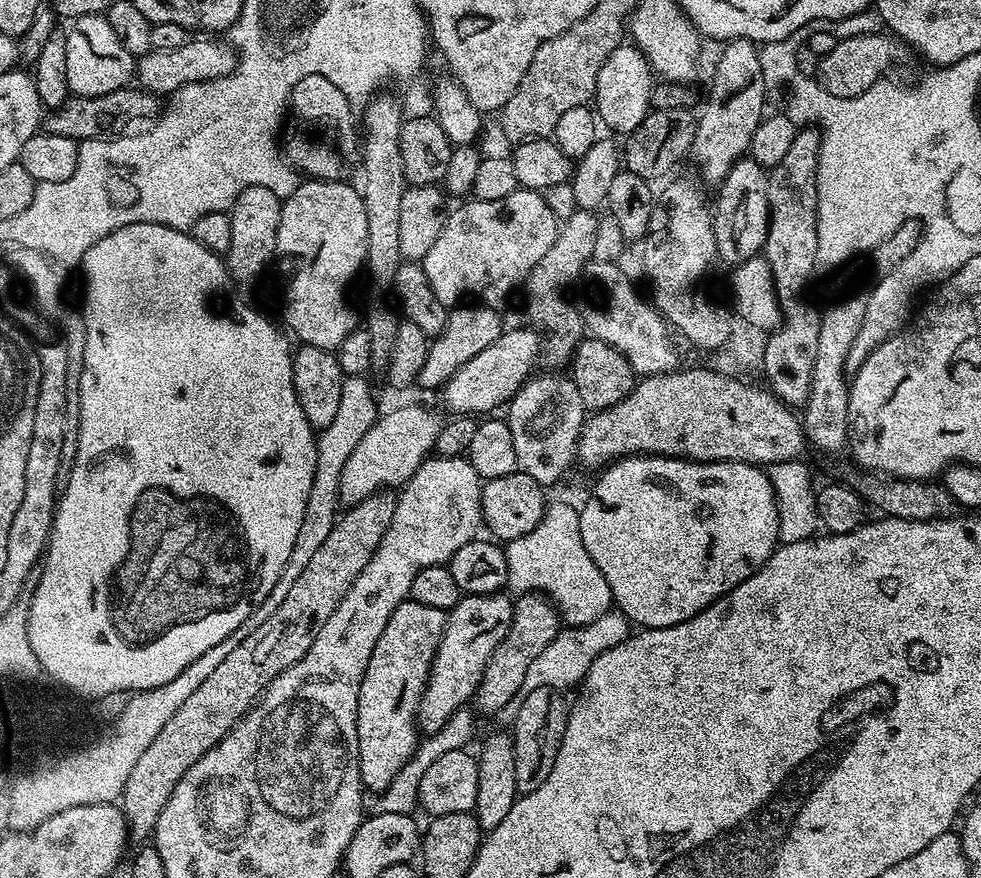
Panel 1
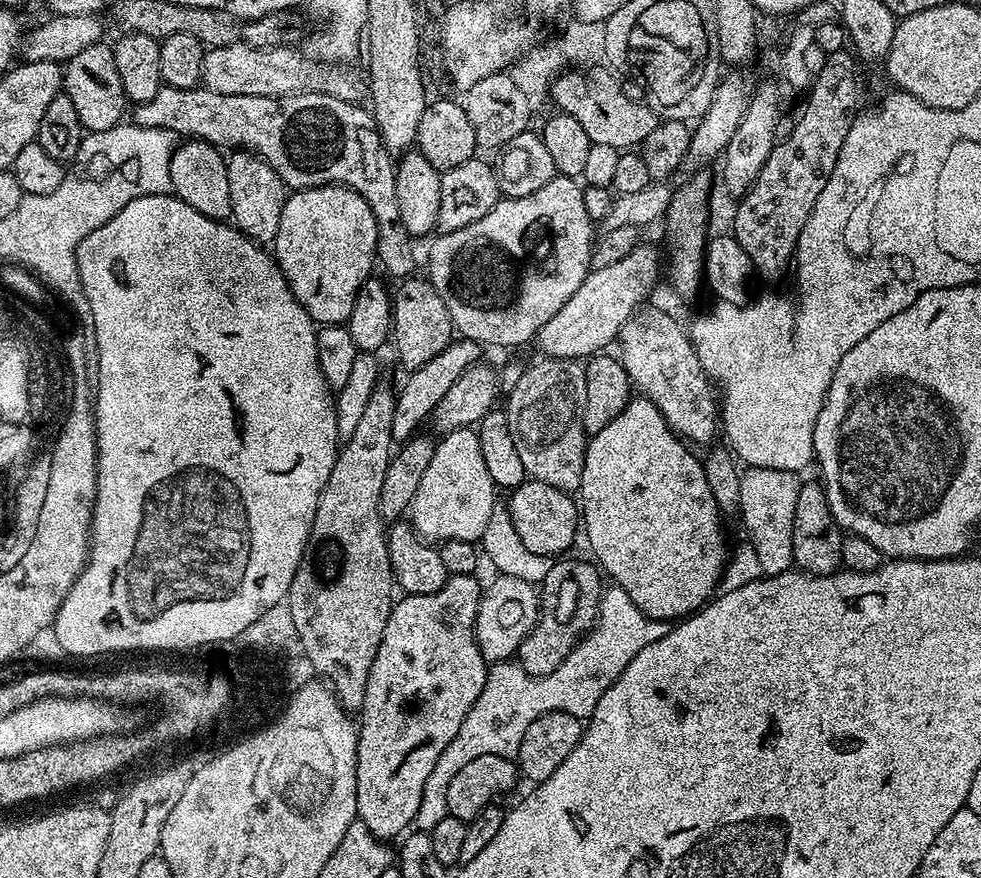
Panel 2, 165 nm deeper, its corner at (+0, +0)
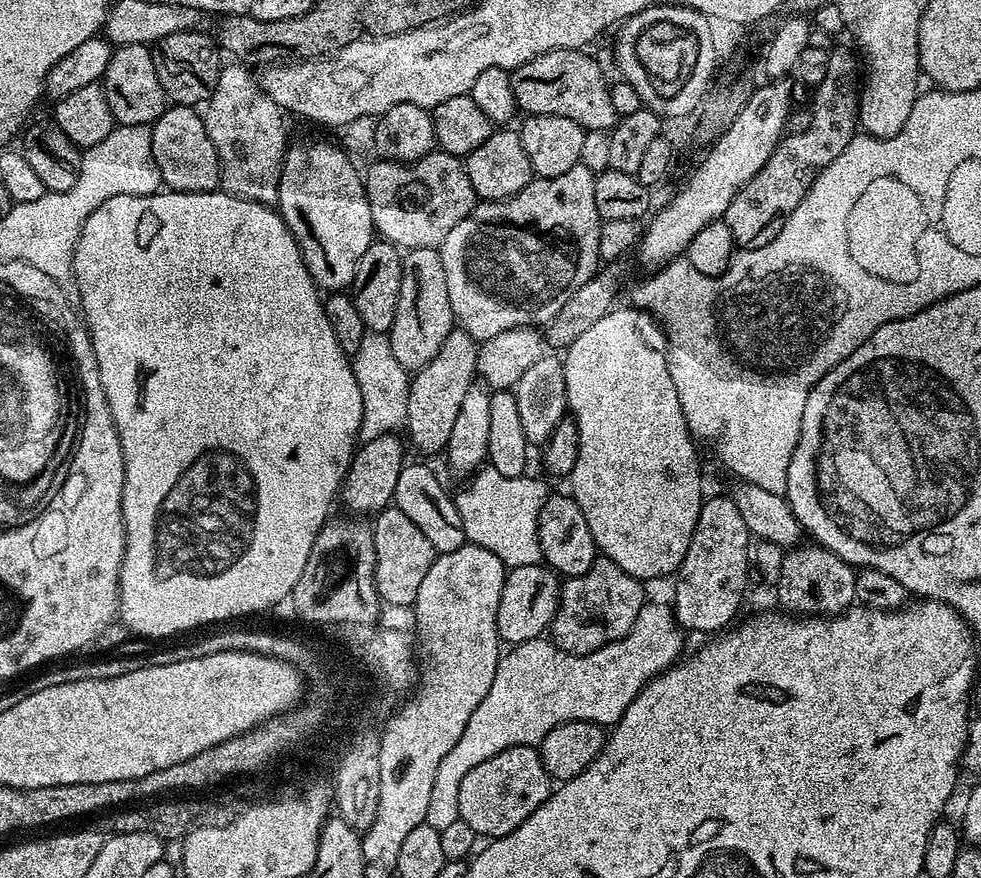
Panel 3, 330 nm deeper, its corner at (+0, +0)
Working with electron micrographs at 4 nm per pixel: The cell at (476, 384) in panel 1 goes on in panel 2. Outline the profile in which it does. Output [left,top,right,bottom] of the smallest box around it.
[534,242,662,361]

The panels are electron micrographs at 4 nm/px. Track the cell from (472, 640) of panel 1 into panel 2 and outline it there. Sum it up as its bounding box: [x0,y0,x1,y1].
[476,575,541,662]

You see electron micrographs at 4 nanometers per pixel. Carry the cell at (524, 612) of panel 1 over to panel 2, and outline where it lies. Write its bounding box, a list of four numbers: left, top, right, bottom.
[518,558,606,676]

